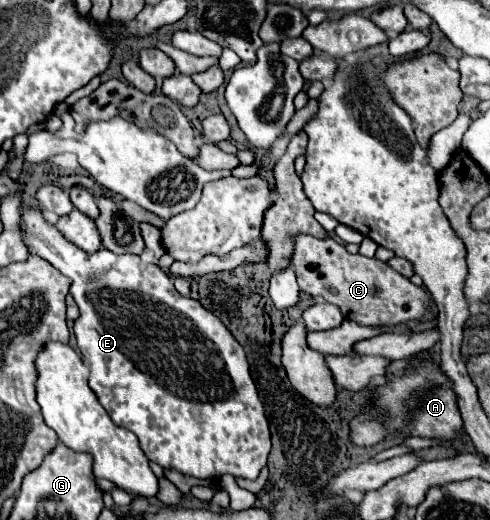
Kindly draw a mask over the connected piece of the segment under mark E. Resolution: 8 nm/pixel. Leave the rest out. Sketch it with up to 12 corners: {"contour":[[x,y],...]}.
{"contour":[[136,254],[72,282],[90,388],[148,460],[256,480],[272,448],[246,354]]}

